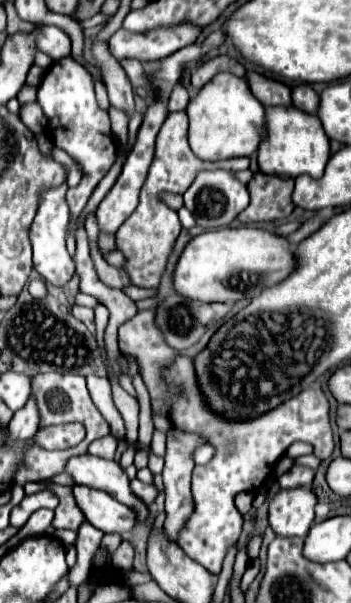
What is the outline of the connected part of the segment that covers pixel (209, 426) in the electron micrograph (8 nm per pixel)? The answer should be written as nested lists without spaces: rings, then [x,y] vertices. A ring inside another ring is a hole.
[[[179,356],[167,370],[165,380],[169,384],[177,384],[183,388],[179,396],[173,396],[173,422],[177,428],[187,432],[197,432],[217,448],[211,462],[196,465],[191,479],[191,491],[194,500],[193,514],[185,522],[179,532],[179,546],[209,572],[219,574],[221,562],[225,558],[225,550],[239,540],[243,518],[233,504],[235,494],[245,490],[257,490],[263,480],[271,474],[275,462],[285,454],[285,450],[293,442],[309,442],[315,448],[315,456],[325,460],[333,452],[333,434],[329,424],[329,402],[319,388],[319,384],[311,384],[305,392],[297,394],[293,400],[279,404],[273,412],[265,412],[265,416],[257,416],[257,420],[237,420],[237,424],[229,424],[229,420],[221,420],[221,416],[213,416],[209,408],[205,408],[205,400],[201,400],[201,392],[197,392],[197,376],[193,372],[193,358]]]

